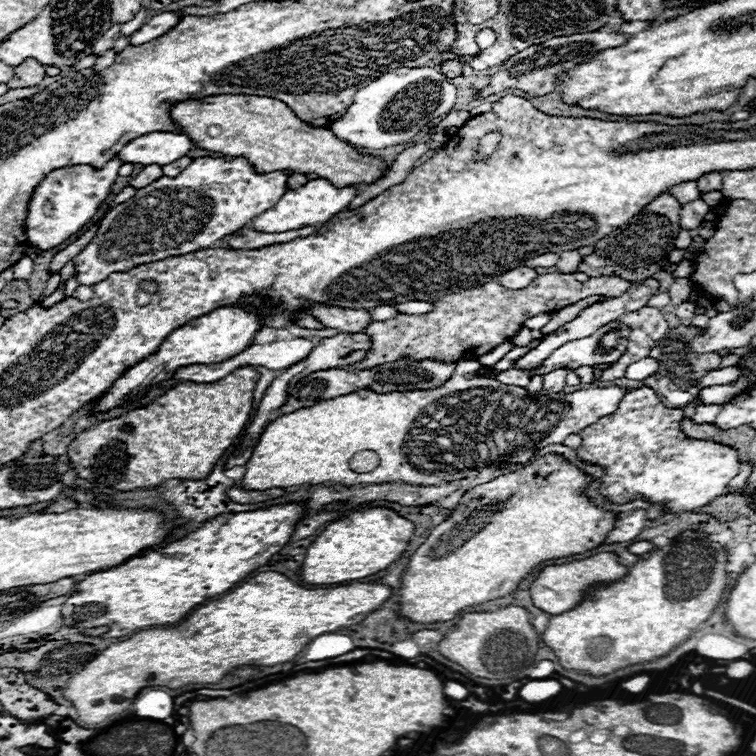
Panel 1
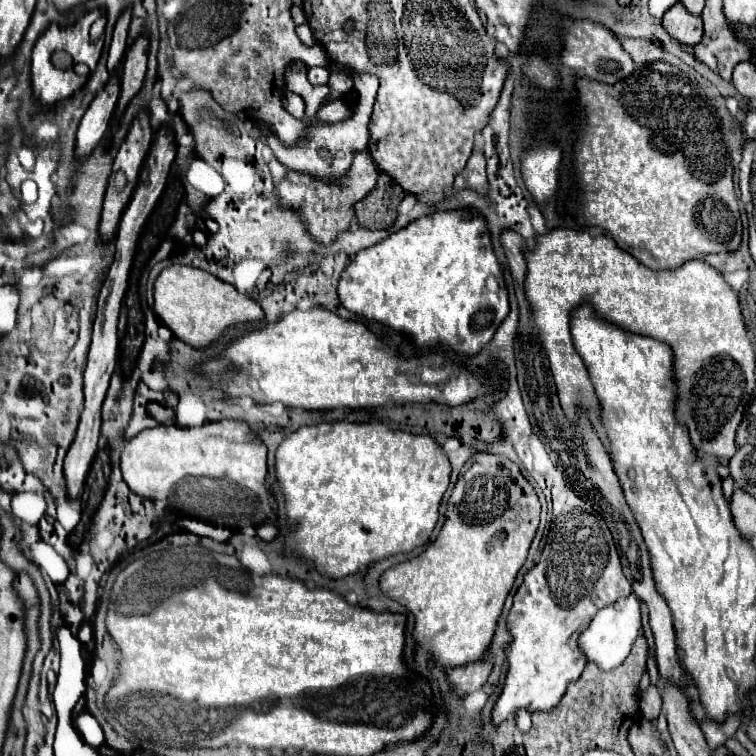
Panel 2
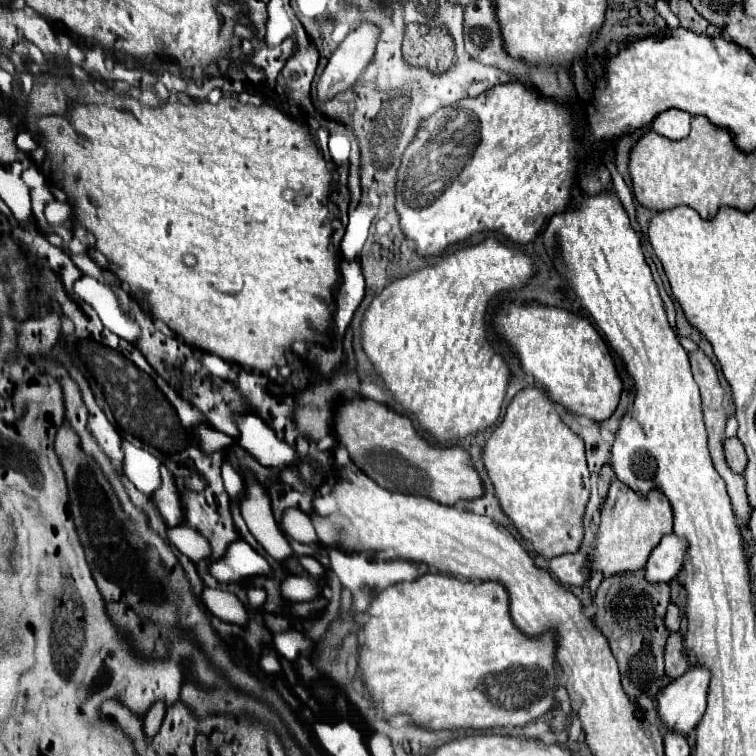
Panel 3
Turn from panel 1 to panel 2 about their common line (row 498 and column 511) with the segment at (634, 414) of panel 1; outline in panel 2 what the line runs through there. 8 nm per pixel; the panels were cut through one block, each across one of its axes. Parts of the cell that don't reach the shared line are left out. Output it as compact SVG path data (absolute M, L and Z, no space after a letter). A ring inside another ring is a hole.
M564 484L560 488L552 488L552 502L554 502L554 510L552 510L554 526L550 528L542 552L542 560L524 576L524 582L518 588L512 610L508 614L508 630L512 634L512 642L506 648L506 656L510 666L508 666L504 690L492 712L494 724L500 724L508 716L516 714L520 708L528 708L530 712L554 708L560 702L560 696L564 696L566 686L578 680L578 676L586 666L586 656L578 646L578 638L588 628L592 616L600 608L632 592L630 582L622 574L620 556L614 538L608 526L604 524L602 516L596 514L596 510L584 498L570 492Z

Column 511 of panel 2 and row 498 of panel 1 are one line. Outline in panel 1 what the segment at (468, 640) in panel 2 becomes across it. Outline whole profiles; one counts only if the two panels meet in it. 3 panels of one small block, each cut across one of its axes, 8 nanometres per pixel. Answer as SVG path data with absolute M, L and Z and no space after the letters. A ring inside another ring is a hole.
M560 454L538 456L516 472L498 476L486 484L478 484L466 490L460 498L458 508L448 520L430 530L426 542L410 558L408 570L402 576L400 614L412 622L448 622L462 608L484 604L494 598L502 598L516 590L518 582L552 558L582 554L604 542L608 532L614 528L616 512L598 508L592 504L584 490L592 484L592 476L584 474L578 466L570 464Z

